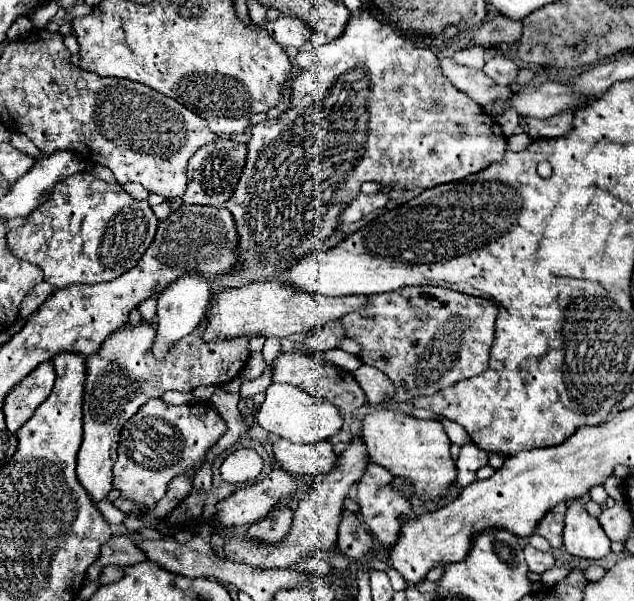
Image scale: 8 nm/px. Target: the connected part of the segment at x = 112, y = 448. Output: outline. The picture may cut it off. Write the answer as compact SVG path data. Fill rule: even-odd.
M141 322L137 328L121 328L105 340L101 350L87 356L87 382L83 400L83 444L77 454L77 478L81 486L91 496L93 504L99 504L111 492L111 468L117 460L117 444L123 424L137 414L137 410L151 398L159 398L167 390L193 392L201 384L221 386L239 376L249 358L249 348L245 336L203 342L201 324L193 334L185 336L165 360L155 360L151 354L151 342L155 328Z

